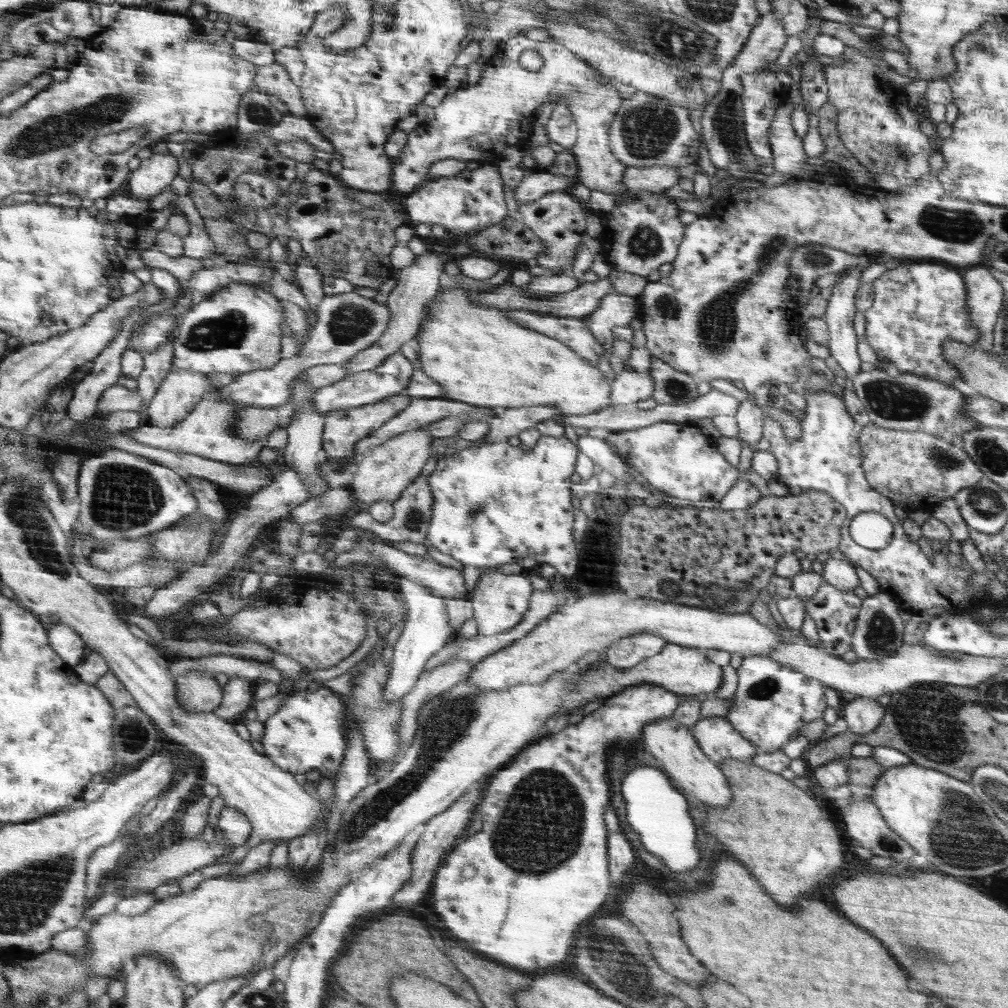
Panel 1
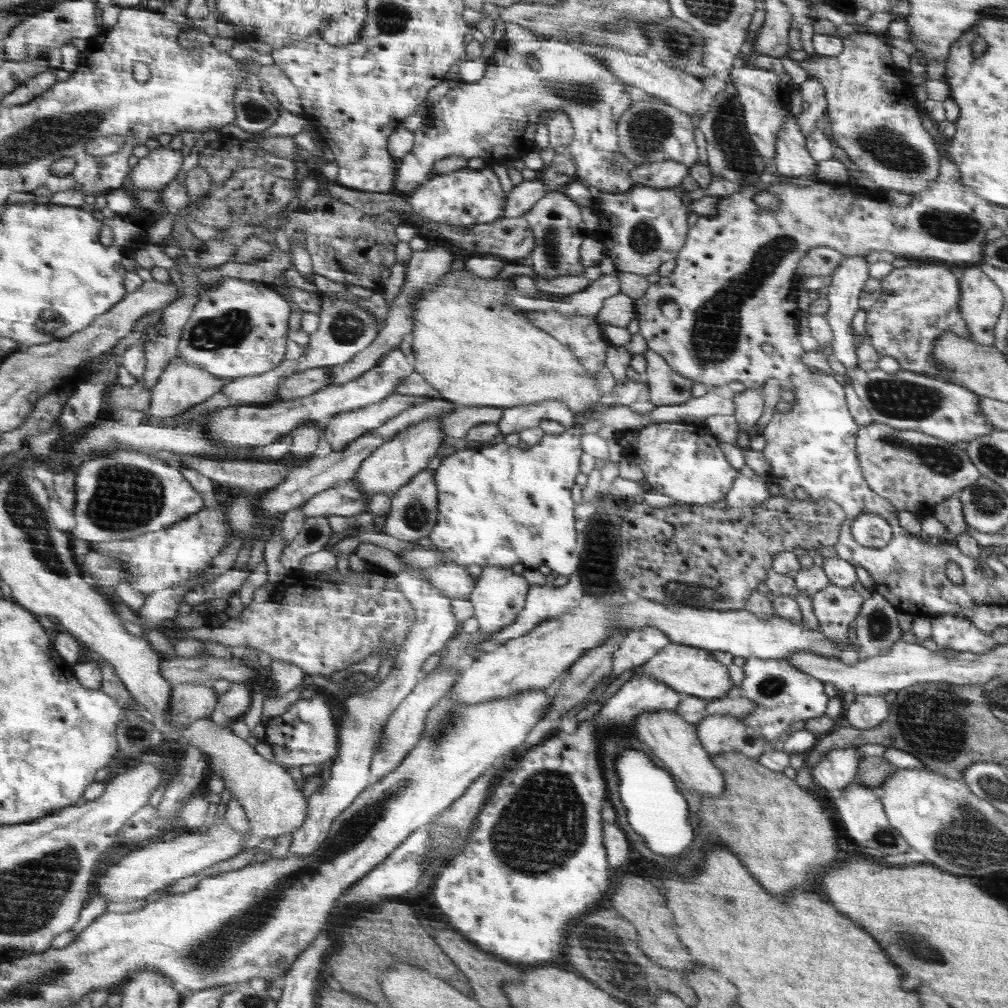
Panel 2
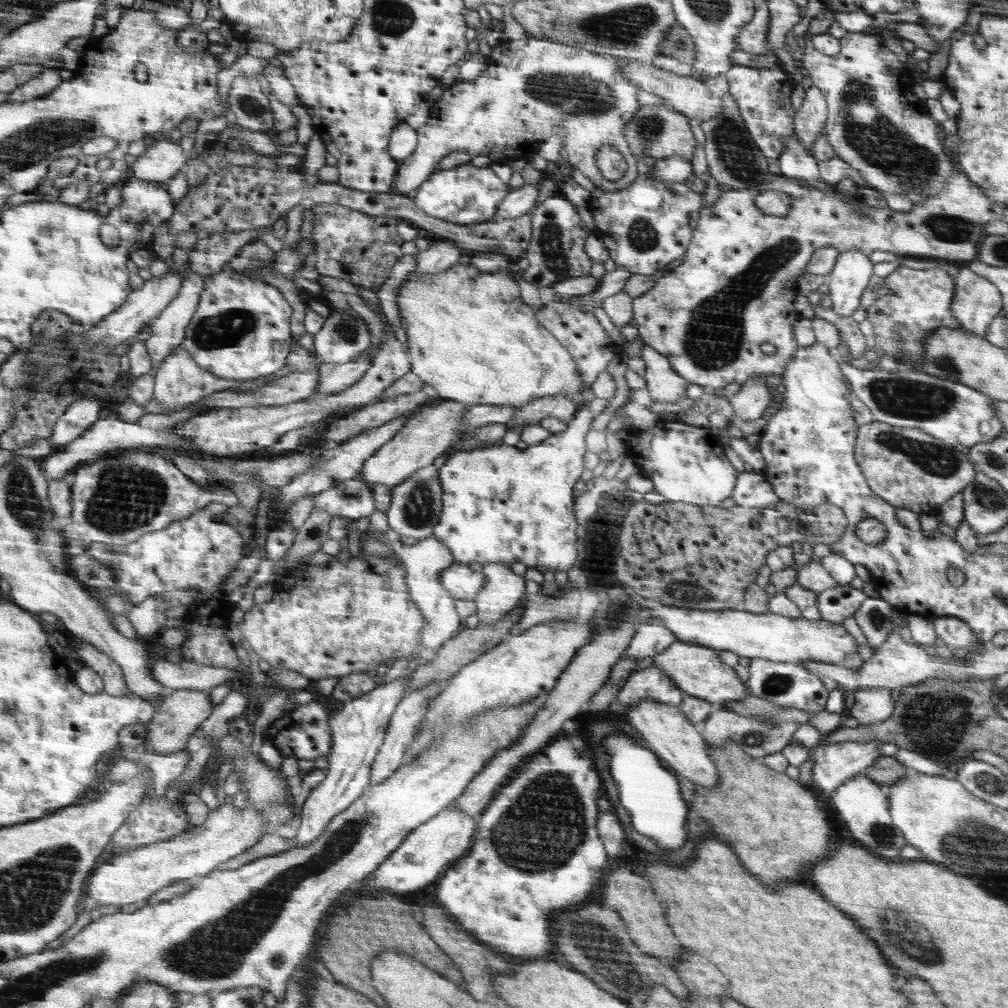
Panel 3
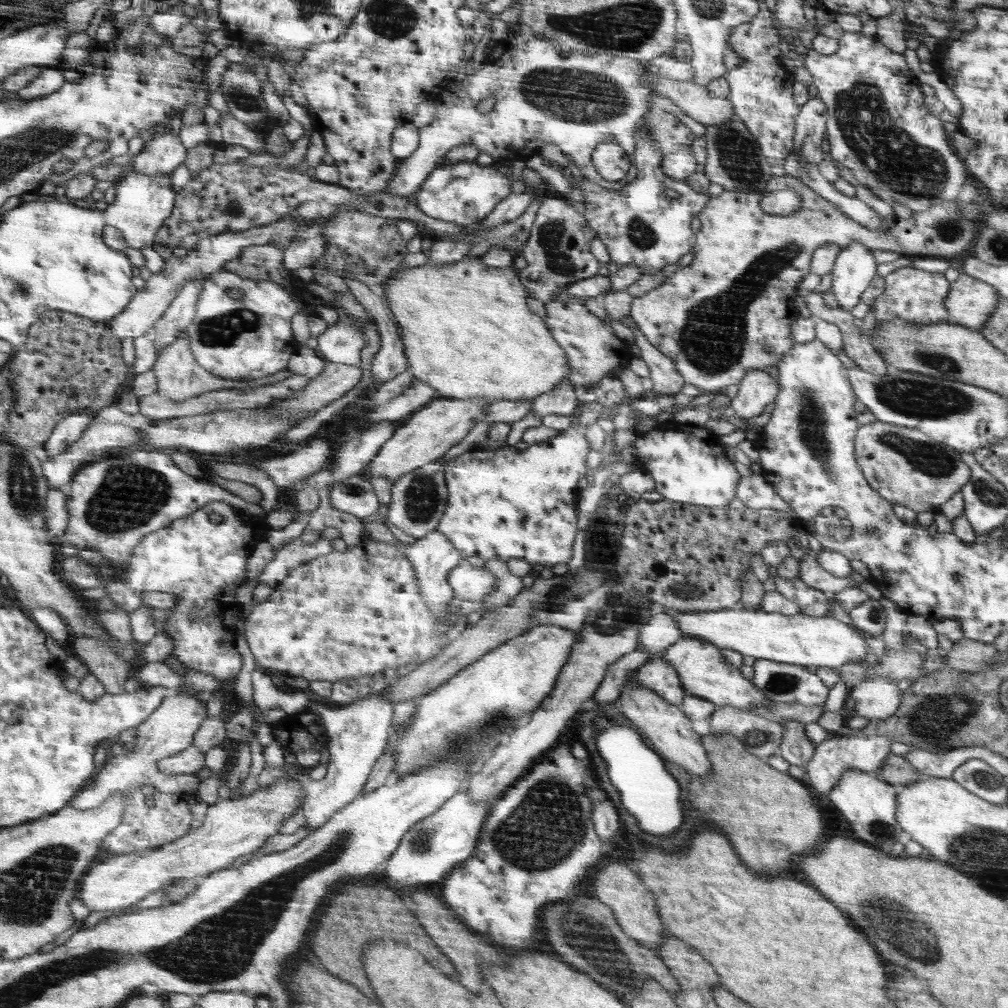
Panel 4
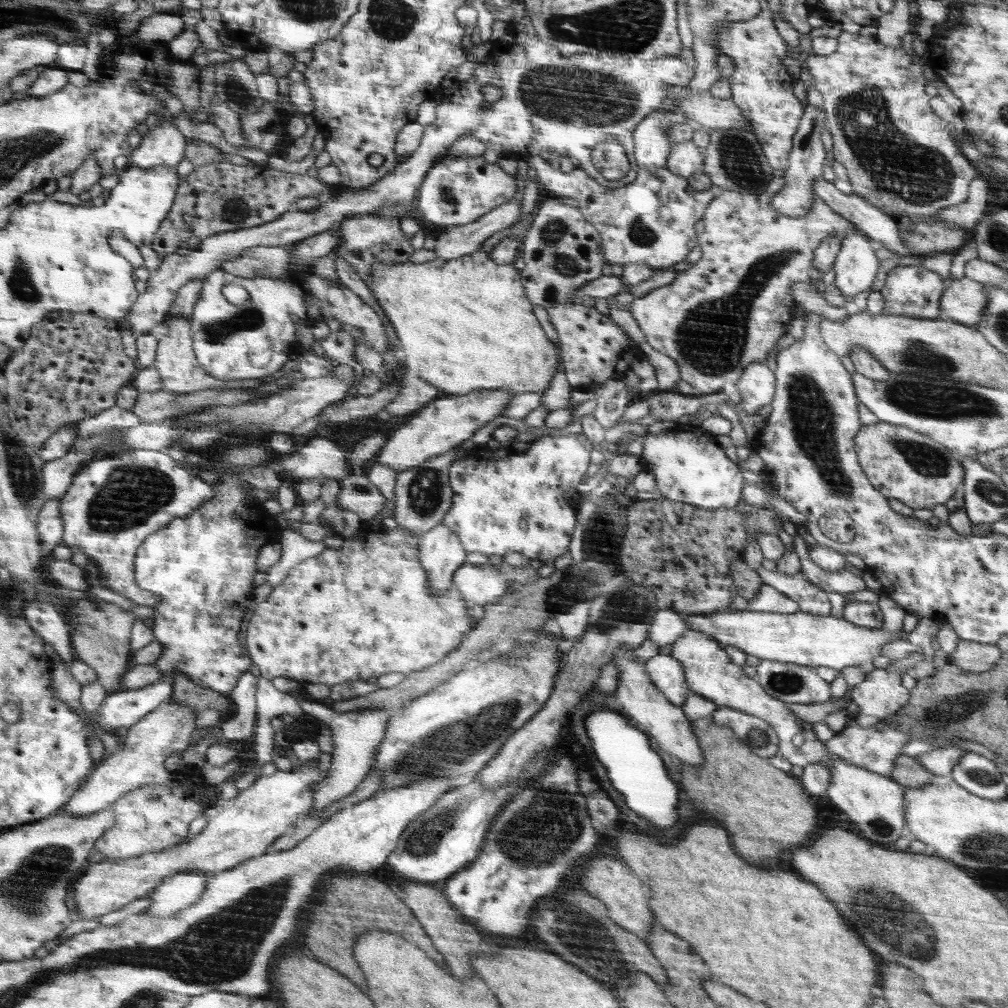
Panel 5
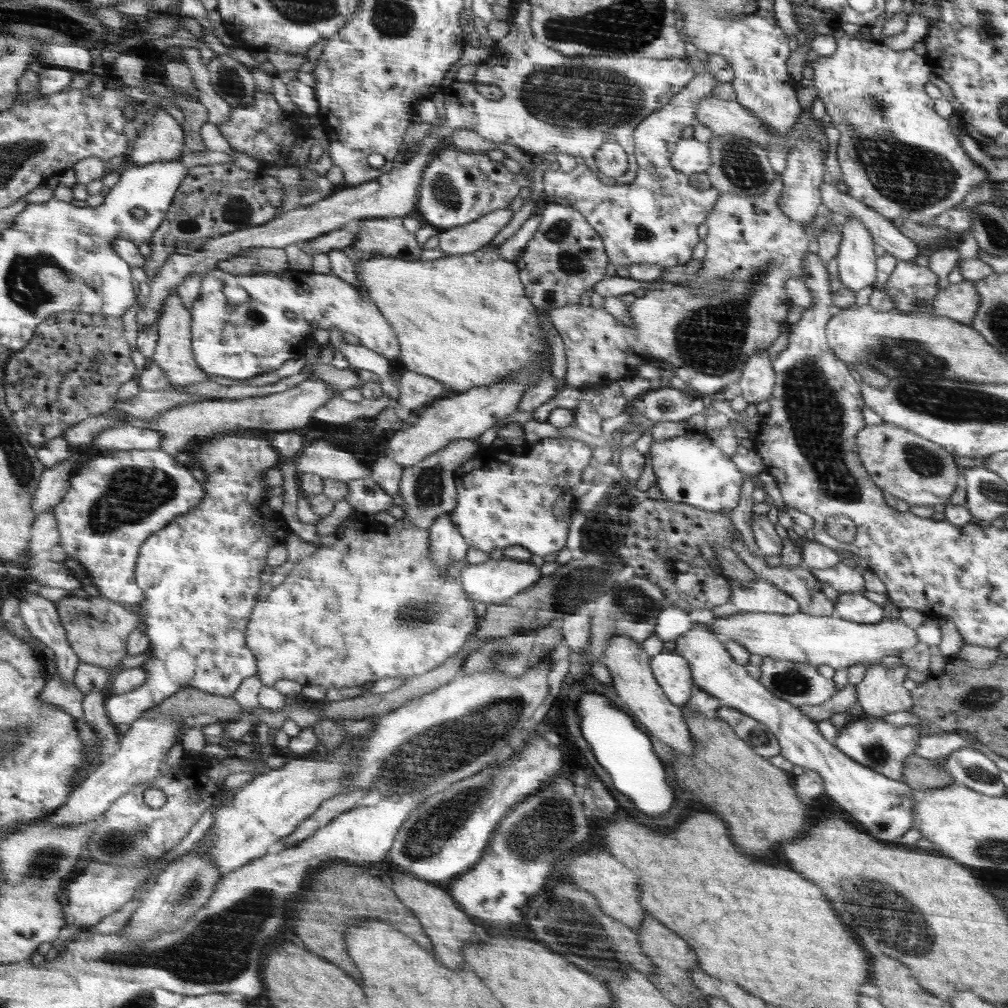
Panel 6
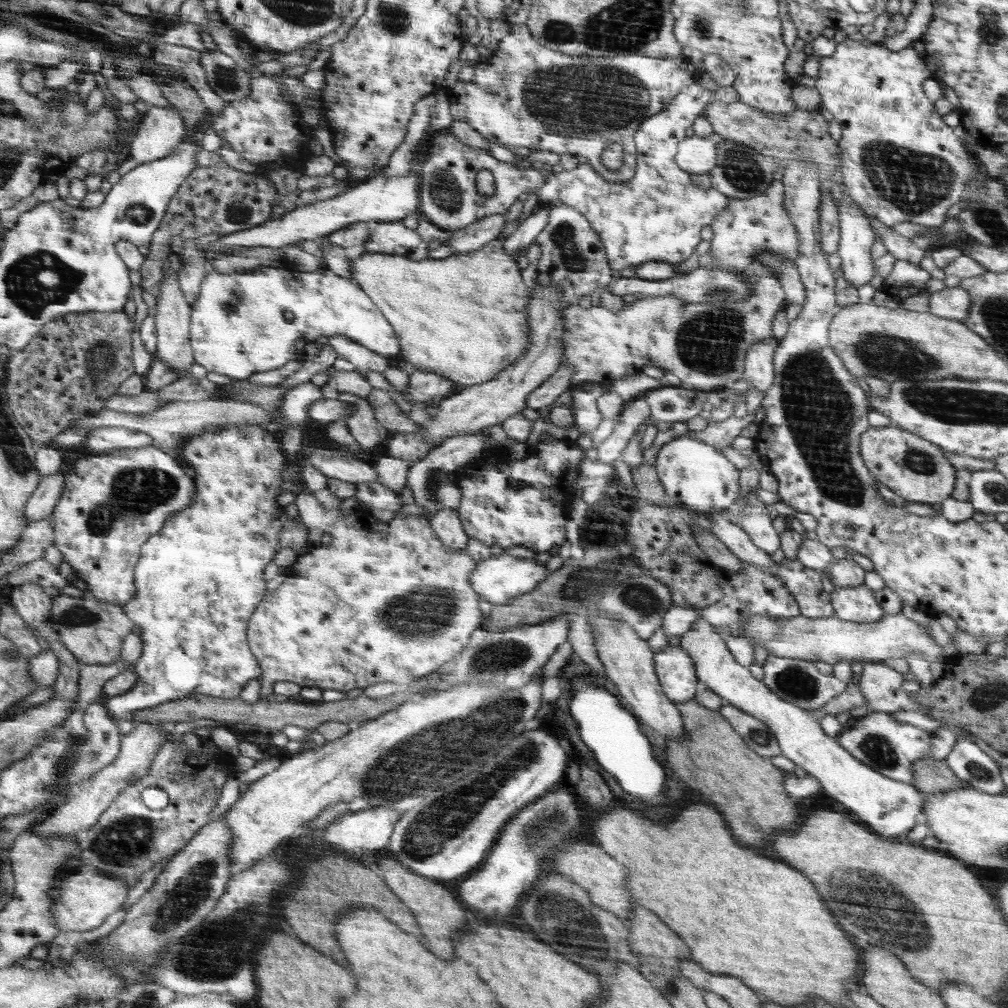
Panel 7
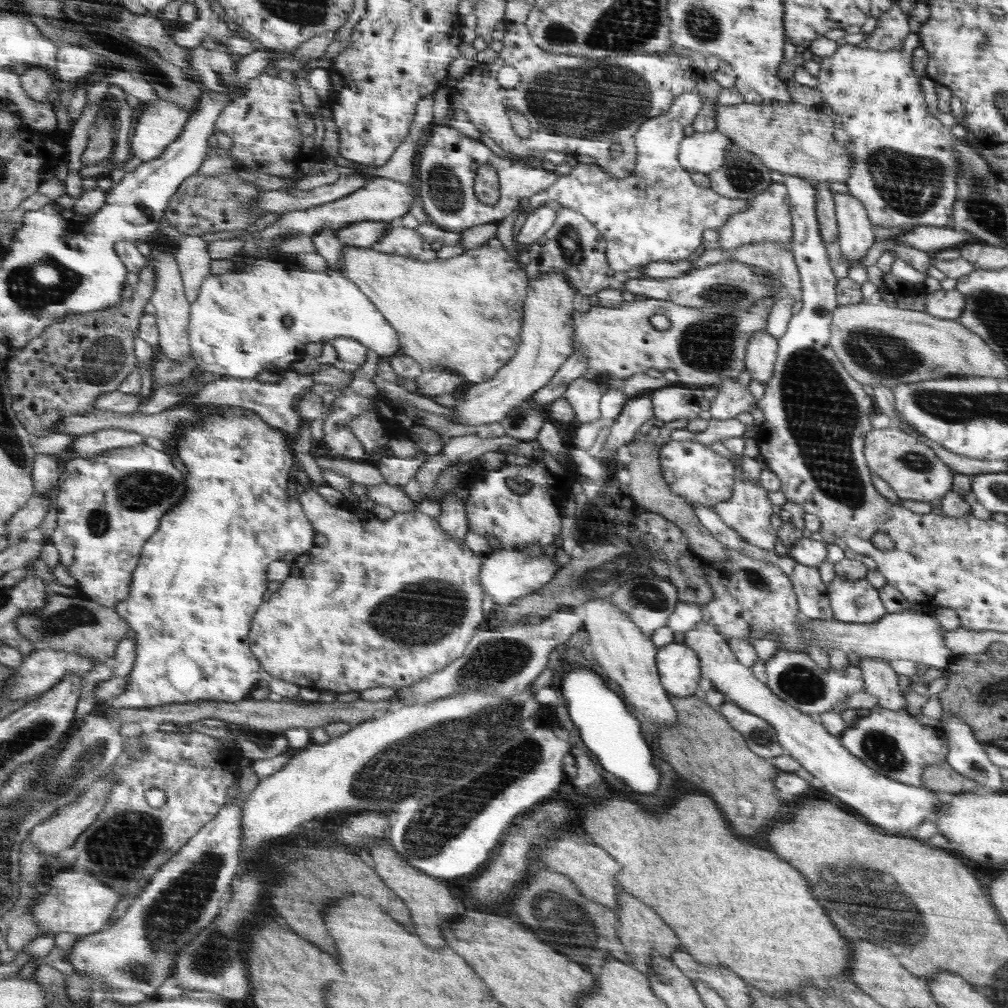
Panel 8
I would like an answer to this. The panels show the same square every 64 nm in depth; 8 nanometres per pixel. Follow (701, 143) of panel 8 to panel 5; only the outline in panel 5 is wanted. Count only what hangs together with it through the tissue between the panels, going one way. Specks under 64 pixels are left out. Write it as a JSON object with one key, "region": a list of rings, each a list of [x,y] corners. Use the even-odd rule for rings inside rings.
{"region":[[[693,141],[675,144],[668,160],[668,170],[672,174],[689,178],[705,168],[705,155],[700,146]]]}

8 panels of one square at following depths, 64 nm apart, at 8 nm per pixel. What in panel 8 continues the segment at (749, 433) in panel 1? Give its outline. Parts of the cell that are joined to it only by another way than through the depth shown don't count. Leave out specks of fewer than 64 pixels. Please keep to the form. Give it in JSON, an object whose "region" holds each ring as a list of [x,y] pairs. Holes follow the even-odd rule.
{"region":[[[767,331],[754,334],[745,356],[745,370],[748,370],[751,380],[766,385],[772,378],[777,348],[778,339],[772,334]]]}

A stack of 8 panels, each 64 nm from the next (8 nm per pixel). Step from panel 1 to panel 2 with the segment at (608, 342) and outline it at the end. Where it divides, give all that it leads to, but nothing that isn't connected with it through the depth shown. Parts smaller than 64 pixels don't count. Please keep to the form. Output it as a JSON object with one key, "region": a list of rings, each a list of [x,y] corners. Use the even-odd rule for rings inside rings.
{"region":[[[618,293],[603,300],[602,308],[594,315],[598,318],[598,326],[602,326],[602,334],[606,326],[627,327],[636,317],[635,299]]]}

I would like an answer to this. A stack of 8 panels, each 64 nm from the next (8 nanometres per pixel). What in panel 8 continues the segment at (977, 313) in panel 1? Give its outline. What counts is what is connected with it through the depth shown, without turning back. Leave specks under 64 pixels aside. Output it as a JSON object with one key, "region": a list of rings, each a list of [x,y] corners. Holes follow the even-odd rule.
{"region":[[[938,290],[930,294],[925,294],[925,310],[927,313],[938,318],[955,320],[962,314],[966,306],[966,297],[958,291]]]}

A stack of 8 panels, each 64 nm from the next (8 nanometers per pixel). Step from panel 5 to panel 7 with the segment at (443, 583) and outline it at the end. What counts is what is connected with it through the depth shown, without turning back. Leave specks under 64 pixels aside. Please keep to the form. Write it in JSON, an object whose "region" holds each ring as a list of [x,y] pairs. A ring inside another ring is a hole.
{"region":[[[446,508],[438,511],[430,520],[437,537],[448,546],[450,550],[462,552],[469,544],[469,537],[465,534],[464,526],[460,520],[458,508]]]}

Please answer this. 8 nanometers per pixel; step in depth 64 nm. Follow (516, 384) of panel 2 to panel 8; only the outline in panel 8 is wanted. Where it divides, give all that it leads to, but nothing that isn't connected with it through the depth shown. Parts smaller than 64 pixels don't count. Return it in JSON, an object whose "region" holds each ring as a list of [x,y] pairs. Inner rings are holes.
{"region":[[[490,238],[482,246],[464,251],[460,256],[449,260],[422,262],[407,256],[381,253],[372,248],[345,245],[340,259],[340,274],[357,283],[397,331],[400,336],[400,351],[426,368],[450,368],[456,374],[462,374],[467,386],[489,381],[516,356],[521,344],[521,329],[524,328],[529,276],[524,267],[513,260],[498,238]]]}

